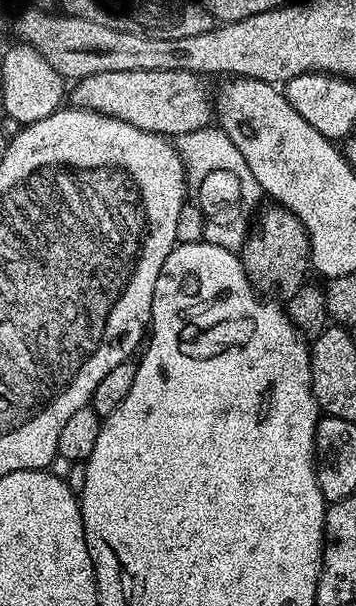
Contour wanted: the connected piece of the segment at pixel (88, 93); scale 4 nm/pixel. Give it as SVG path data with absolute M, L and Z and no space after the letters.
M117 70L74 81L72 88L75 89L72 92L70 89L69 100L76 108L112 116L143 132L157 132L168 138L178 138L212 123L213 92L207 89L206 82L197 72Z

